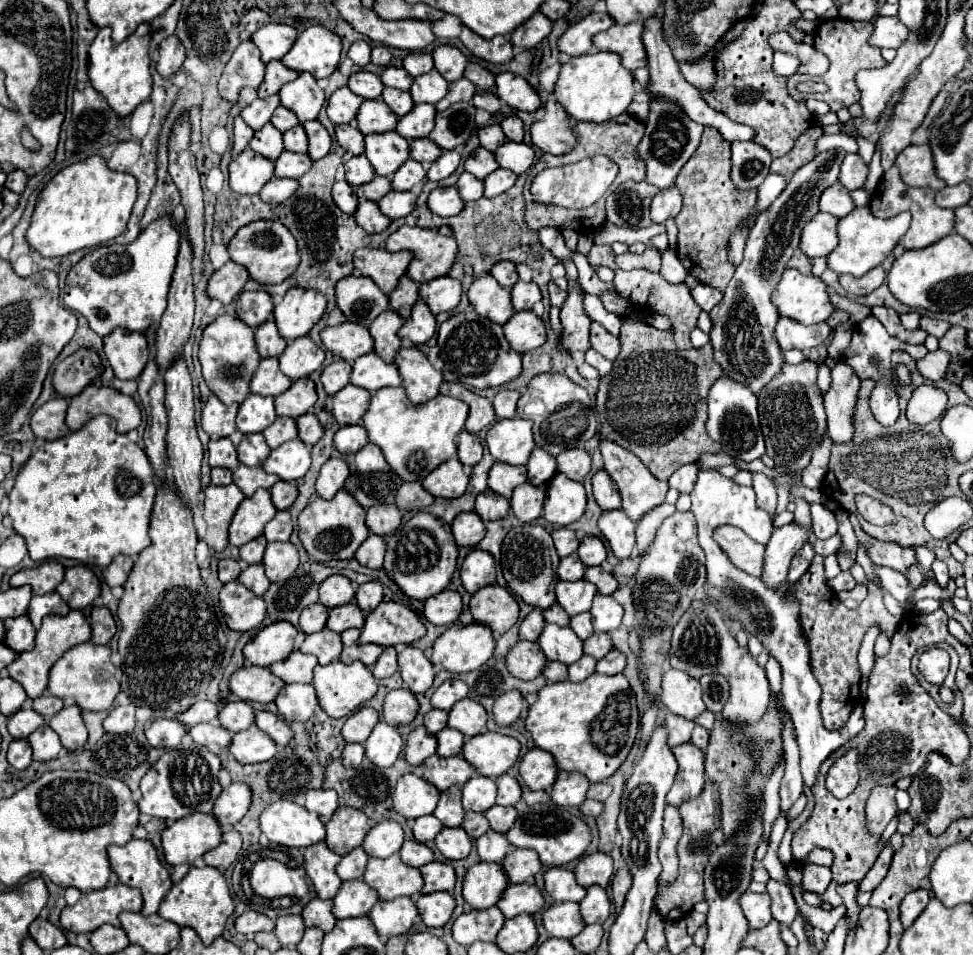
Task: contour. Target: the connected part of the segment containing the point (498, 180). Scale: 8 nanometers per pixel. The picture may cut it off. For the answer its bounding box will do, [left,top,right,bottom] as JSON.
[483,168,517,198]

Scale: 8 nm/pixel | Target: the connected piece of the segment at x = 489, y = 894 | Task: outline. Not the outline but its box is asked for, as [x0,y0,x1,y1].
[463,862,507,910]

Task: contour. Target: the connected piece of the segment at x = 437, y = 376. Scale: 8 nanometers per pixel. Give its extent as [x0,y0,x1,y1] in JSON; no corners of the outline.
[395,346,443,404]

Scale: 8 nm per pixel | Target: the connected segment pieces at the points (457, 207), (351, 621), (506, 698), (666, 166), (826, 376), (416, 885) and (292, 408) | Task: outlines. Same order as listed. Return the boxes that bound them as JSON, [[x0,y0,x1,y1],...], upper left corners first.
[[429,186,465,218],[327,602,365,634],[493,692,527,726],[637,98,703,190],[817,364,831,394],[363,854,423,902],[275,378,317,418]]

